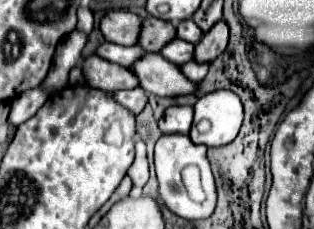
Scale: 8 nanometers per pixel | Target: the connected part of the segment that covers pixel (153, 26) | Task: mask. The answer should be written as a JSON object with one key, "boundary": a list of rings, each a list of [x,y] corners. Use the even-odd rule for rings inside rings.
{"boundary":[[[148,17],[142,23],[142,33],[140,33],[140,41],[138,43],[146,51],[156,51],[158,53],[174,37],[176,37],[176,27],[170,21]]]}

